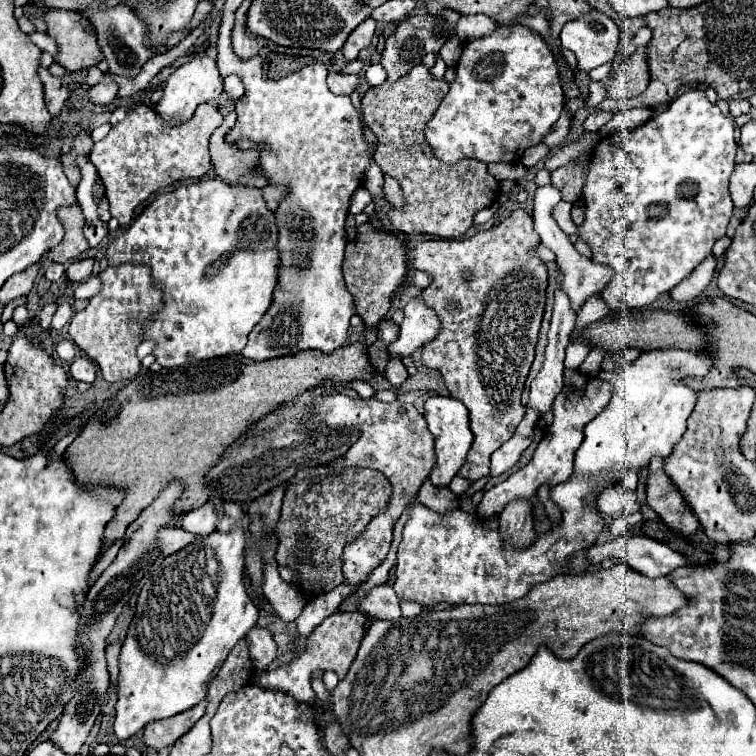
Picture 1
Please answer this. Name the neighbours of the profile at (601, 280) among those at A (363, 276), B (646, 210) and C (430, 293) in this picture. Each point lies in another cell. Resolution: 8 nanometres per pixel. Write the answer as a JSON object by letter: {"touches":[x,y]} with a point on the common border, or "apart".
{"A":"apart","B":{"touches":[611,270]},"C":{"touches":[535,229]}}

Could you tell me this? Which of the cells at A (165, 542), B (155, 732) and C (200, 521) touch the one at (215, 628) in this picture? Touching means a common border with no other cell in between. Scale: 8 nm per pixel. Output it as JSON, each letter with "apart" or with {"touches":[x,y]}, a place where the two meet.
{"A":{"touches":[181,549]},"B":{"touches":[175,714]},"C":{"touches":[206,534]}}

